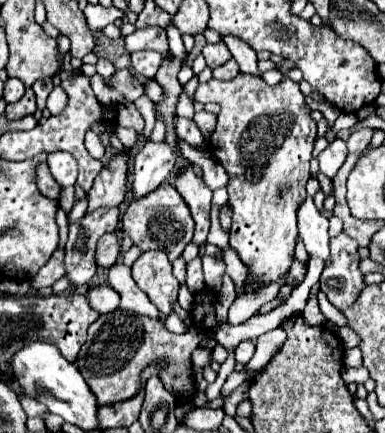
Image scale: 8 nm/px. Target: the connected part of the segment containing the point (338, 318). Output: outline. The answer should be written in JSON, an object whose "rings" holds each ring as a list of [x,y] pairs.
{"rings":[[[319,292],[319,308],[321,308],[323,316],[325,316],[329,322],[337,324],[339,328],[347,326],[347,318],[345,318],[345,316],[335,308],[335,306],[331,306],[331,304],[327,302],[327,298],[325,298],[325,294],[323,294],[323,292]]]}

